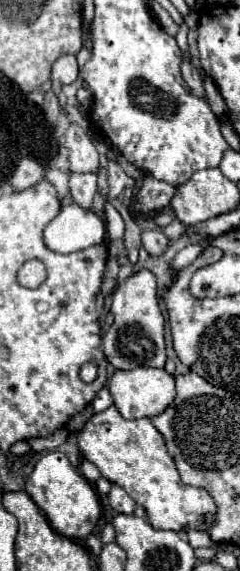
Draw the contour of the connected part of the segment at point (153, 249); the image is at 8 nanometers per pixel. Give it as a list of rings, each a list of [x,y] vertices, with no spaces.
[[[143,230],[141,232],[141,240],[143,240],[145,250],[151,256],[159,256],[167,248],[167,236],[163,232],[159,232],[159,230]]]

